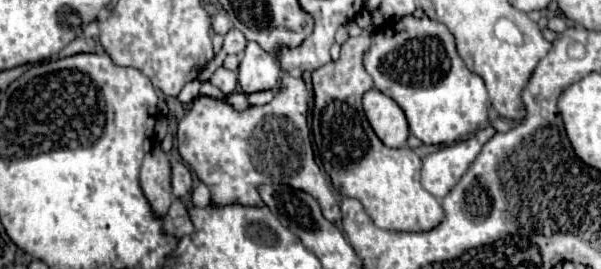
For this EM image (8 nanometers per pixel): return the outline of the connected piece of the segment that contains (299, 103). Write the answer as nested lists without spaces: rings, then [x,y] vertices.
[[[285,74],[273,102],[251,106],[243,112],[233,110],[225,100],[199,96],[189,116],[185,114],[179,122],[177,150],[183,162],[207,184],[215,204],[239,202],[263,206],[263,202],[255,202],[255,196],[249,196],[249,192],[255,192],[257,184],[281,182],[311,194],[329,222],[341,220],[330,178],[325,171],[319,170],[313,158],[307,128],[307,88],[301,78],[289,78]]]

